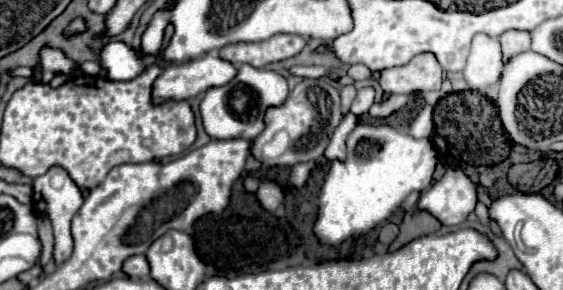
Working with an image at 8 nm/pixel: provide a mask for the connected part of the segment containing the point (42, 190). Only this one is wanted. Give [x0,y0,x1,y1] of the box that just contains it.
[33,168,83,266]

